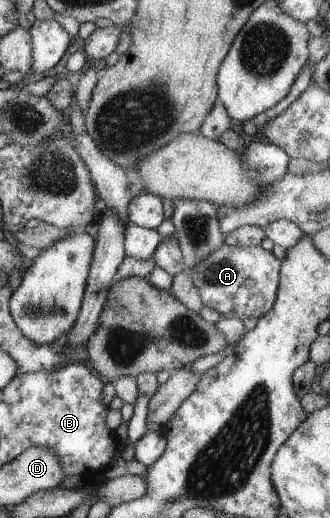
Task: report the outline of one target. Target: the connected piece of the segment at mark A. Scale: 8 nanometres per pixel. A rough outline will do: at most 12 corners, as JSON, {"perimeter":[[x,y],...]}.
{"perimeter":[[225,242],[191,270],[222,319],[273,309],[282,261]]}

